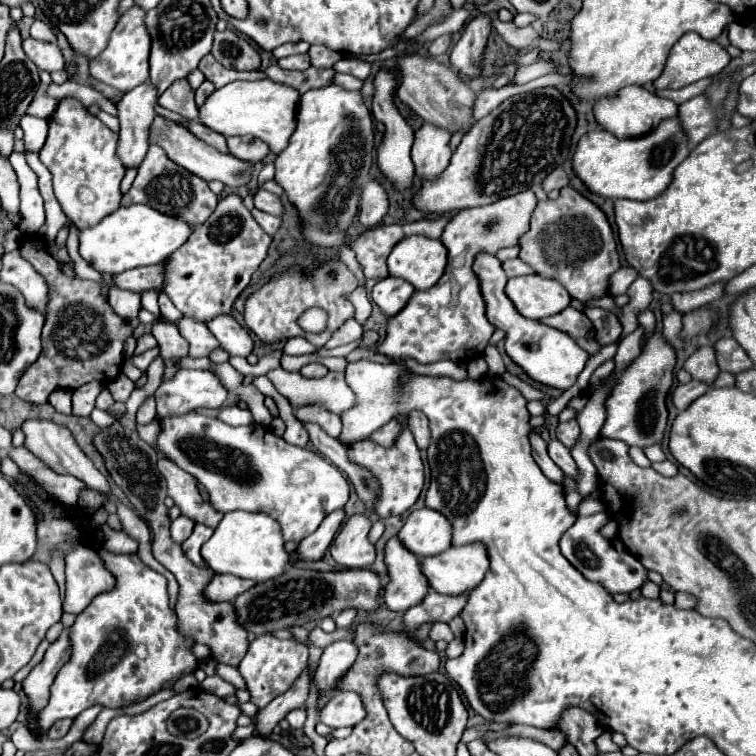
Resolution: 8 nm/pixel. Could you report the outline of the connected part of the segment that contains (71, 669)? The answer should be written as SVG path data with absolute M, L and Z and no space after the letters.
M100 548L106 568L116 576L116 586L98 594L90 606L78 614L70 644L70 662L62 666L48 704L34 716L34 732L48 736L48 730L64 718L76 718L82 710L102 704L124 708L158 692L170 678L192 674L198 660L188 652L190 642L176 630L176 616L168 606L166 580L150 570L136 554L110 554Z

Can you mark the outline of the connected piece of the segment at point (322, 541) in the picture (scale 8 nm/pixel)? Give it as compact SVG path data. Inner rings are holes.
M334 510L332 514L328 514L324 522L318 526L318 530L300 542L296 556L302 560L320 560L326 548L332 544L336 532L340 530L344 518L346 518L344 510Z

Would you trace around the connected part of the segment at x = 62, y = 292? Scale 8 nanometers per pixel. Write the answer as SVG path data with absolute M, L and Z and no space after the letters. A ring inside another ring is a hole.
M42 238L24 240L22 256L50 284L50 302L42 330L42 356L22 374L14 394L30 404L46 404L56 388L76 390L92 380L102 384L114 380L122 370L122 348L126 338L132 334L132 328L126 320L114 314L108 300L100 296L100 286L96 282L64 276L58 262L46 252L46 242Z

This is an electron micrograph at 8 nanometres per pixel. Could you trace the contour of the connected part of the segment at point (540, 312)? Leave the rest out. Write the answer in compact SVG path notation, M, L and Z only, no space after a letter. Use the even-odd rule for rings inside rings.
M538 274L508 280L506 294L518 312L530 320L554 316L570 306L572 296L558 280L548 280Z

